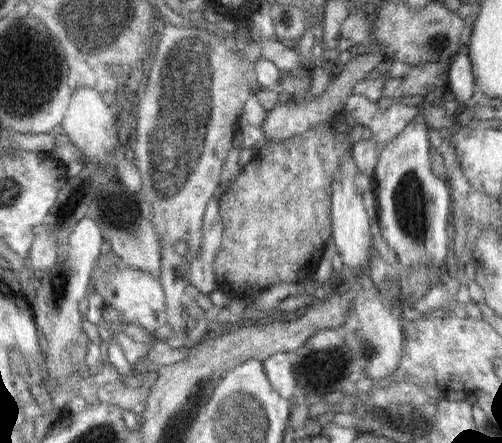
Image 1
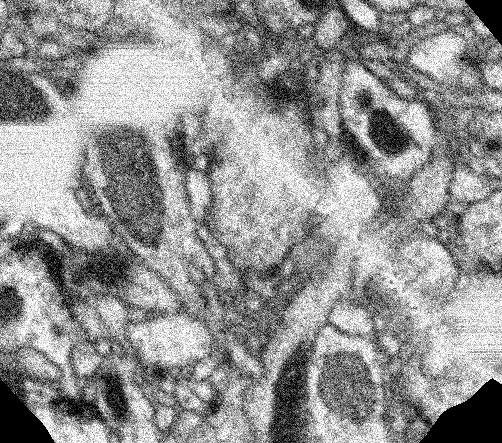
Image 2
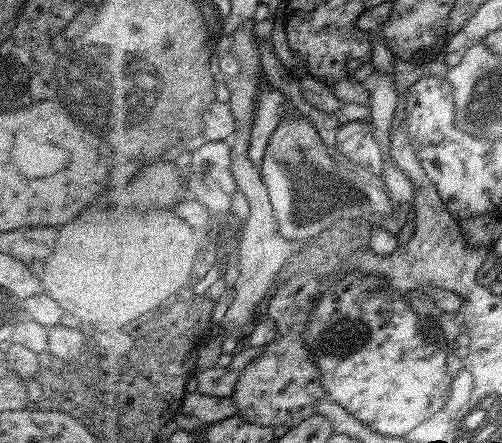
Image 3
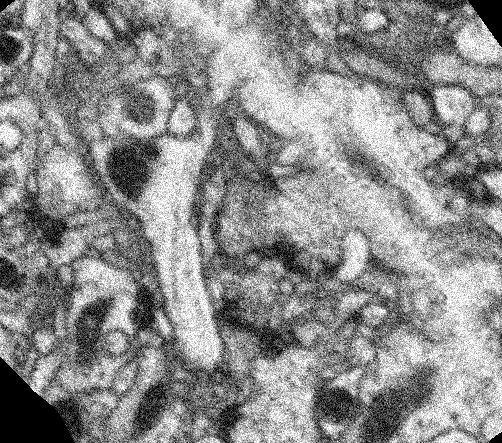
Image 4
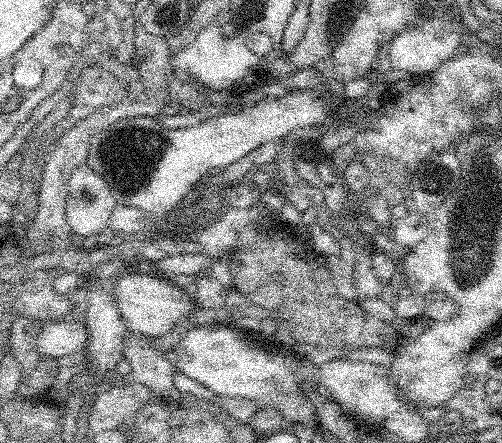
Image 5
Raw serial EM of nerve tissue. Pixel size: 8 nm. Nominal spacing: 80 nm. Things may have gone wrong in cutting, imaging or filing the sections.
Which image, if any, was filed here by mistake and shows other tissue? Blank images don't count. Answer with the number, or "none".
3

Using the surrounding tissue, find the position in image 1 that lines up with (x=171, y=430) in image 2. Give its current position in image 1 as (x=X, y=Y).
(x=89, y=374)

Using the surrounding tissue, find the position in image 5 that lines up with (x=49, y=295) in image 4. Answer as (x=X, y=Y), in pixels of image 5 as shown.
(x=183, y=14)

